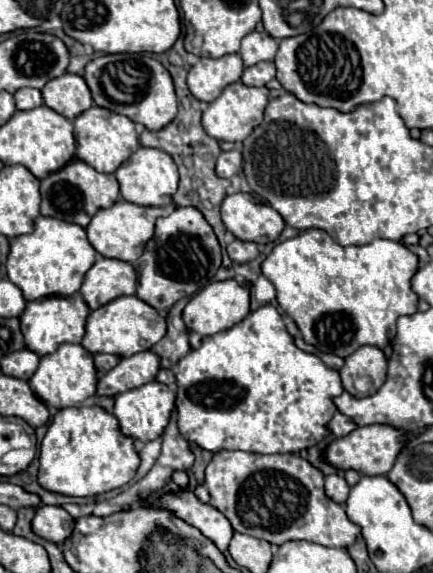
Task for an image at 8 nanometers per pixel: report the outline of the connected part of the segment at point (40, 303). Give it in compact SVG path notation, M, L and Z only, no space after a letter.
M80 292L66 296L66 298L50 296L50 298L28 302L26 310L20 316L20 326L22 326L26 348L30 348L38 356L46 356L46 354L52 354L54 350L58 350L58 346L64 342L80 344L84 334L86 334L88 314L90 314L90 308L86 306Z

